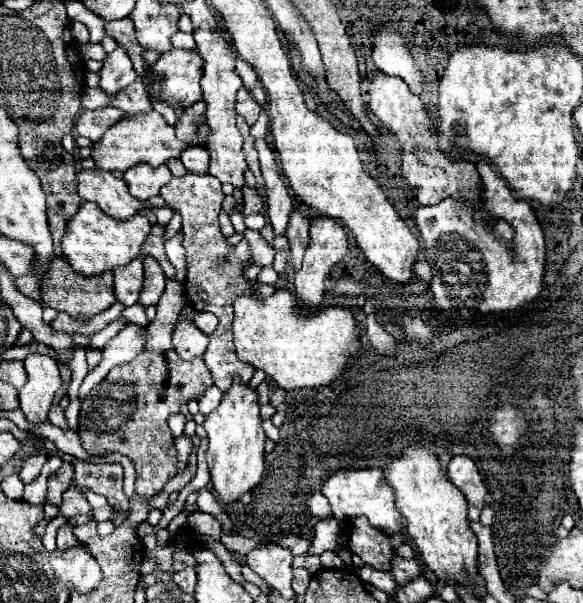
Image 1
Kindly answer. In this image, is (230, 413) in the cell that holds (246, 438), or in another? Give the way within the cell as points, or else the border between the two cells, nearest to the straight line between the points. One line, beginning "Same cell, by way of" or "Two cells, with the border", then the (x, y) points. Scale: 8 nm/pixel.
Same cell, by way of (237, 425)

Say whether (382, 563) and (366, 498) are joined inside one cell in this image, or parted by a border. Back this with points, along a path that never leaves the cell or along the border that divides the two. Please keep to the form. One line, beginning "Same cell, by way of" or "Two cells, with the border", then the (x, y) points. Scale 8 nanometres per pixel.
Two cells, with the border (346, 522), (347, 519), (365, 516), (365, 519), (368, 519), (374, 528), (395, 538)

